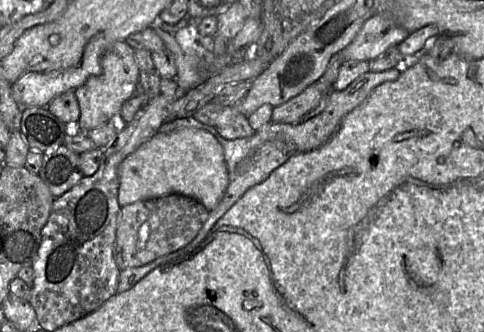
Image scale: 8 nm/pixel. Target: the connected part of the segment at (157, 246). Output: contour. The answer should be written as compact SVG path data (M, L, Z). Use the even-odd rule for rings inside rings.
M181 194L137 201L121 207L113 252L119 270L147 264L186 247L198 235L209 213L202 203Z

